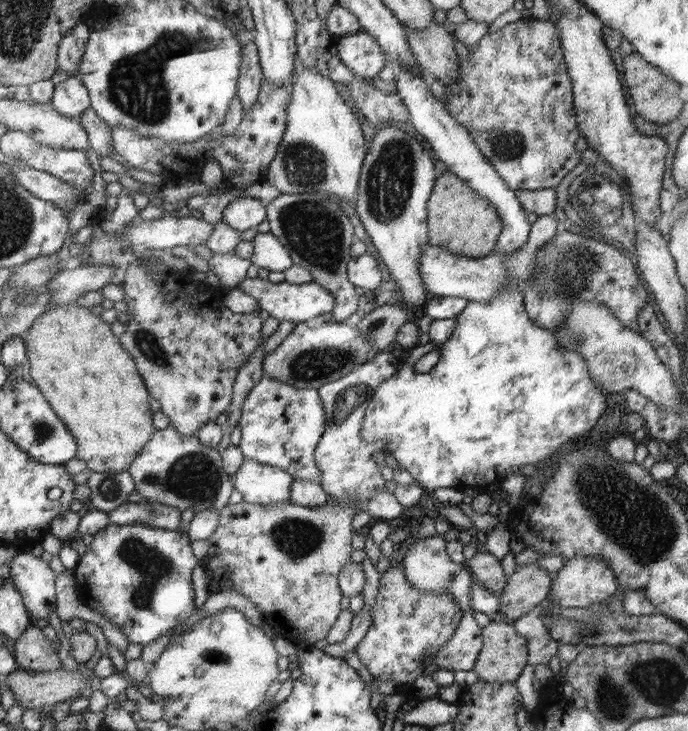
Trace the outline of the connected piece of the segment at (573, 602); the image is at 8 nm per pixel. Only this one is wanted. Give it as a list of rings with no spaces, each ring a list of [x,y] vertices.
[[[580,556],[567,561],[561,567],[551,582],[550,594],[547,601],[554,606],[566,608],[588,608],[597,603],[607,601],[609,597],[619,592],[618,578],[615,577],[614,570],[607,566],[600,558],[591,556]]]

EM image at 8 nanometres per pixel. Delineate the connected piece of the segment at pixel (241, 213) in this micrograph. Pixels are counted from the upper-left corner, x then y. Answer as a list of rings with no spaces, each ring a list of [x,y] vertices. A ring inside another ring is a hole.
[[[246,194],[232,200],[223,210],[222,221],[239,233],[257,227],[264,220],[267,220],[264,204]]]

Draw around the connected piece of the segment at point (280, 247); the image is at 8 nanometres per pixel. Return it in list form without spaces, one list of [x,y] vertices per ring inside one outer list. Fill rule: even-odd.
[[[270,232],[257,233],[251,241],[254,250],[249,260],[260,269],[283,272],[295,265],[290,251],[281,239],[276,238],[276,235]]]

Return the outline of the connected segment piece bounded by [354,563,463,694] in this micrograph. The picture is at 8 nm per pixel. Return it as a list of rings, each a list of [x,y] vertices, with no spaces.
[[[400,563],[395,569],[389,569],[382,574],[379,587],[370,612],[372,625],[354,651],[370,674],[375,677],[376,682],[394,680],[398,683],[398,693],[405,694],[415,684],[416,679],[431,673],[432,668],[427,662],[428,655],[435,653],[454,634],[463,614],[460,606],[456,605],[456,601],[448,593],[426,595],[424,591],[412,588]]]

